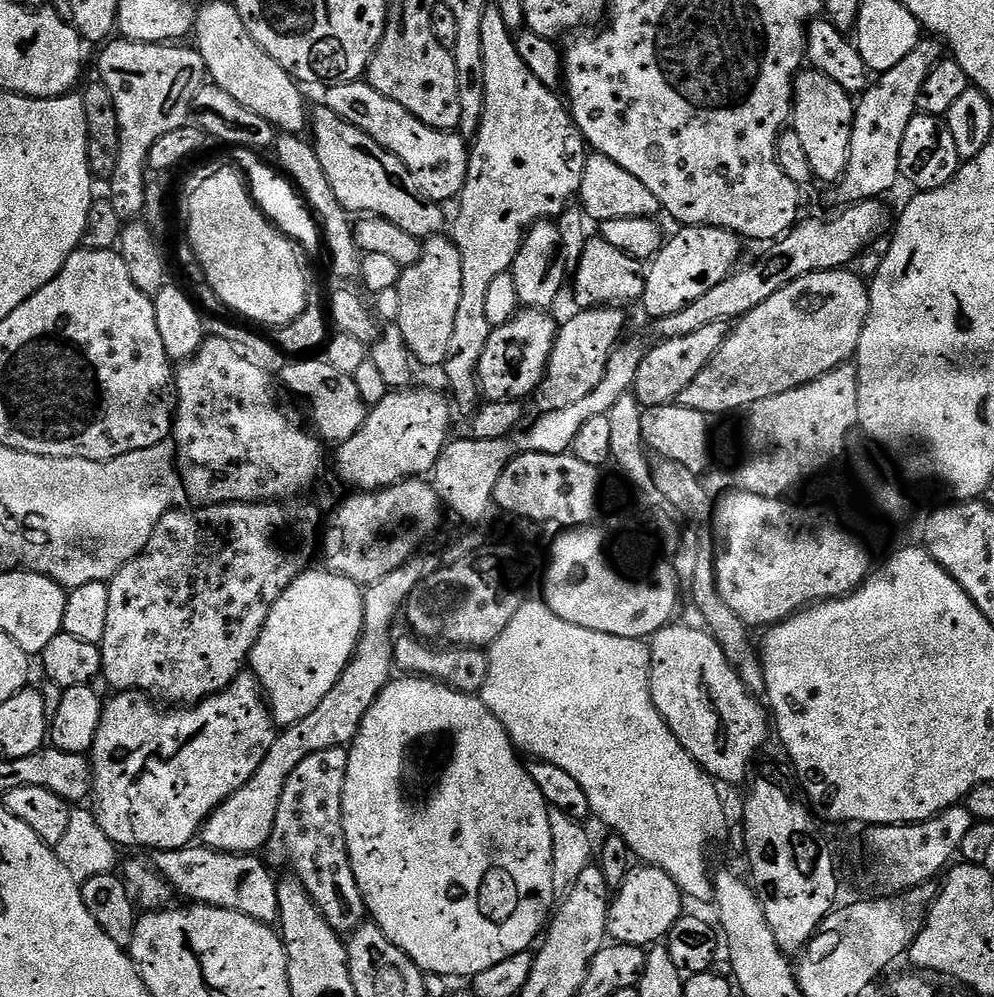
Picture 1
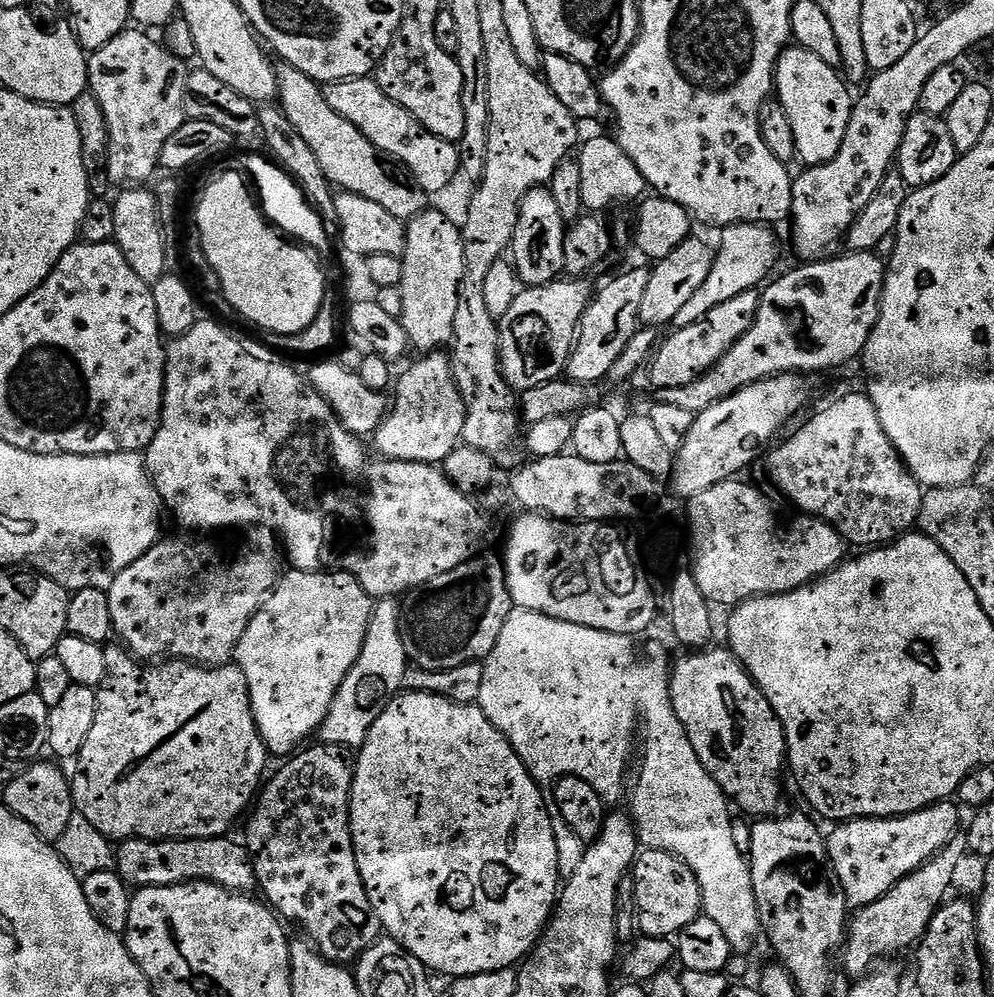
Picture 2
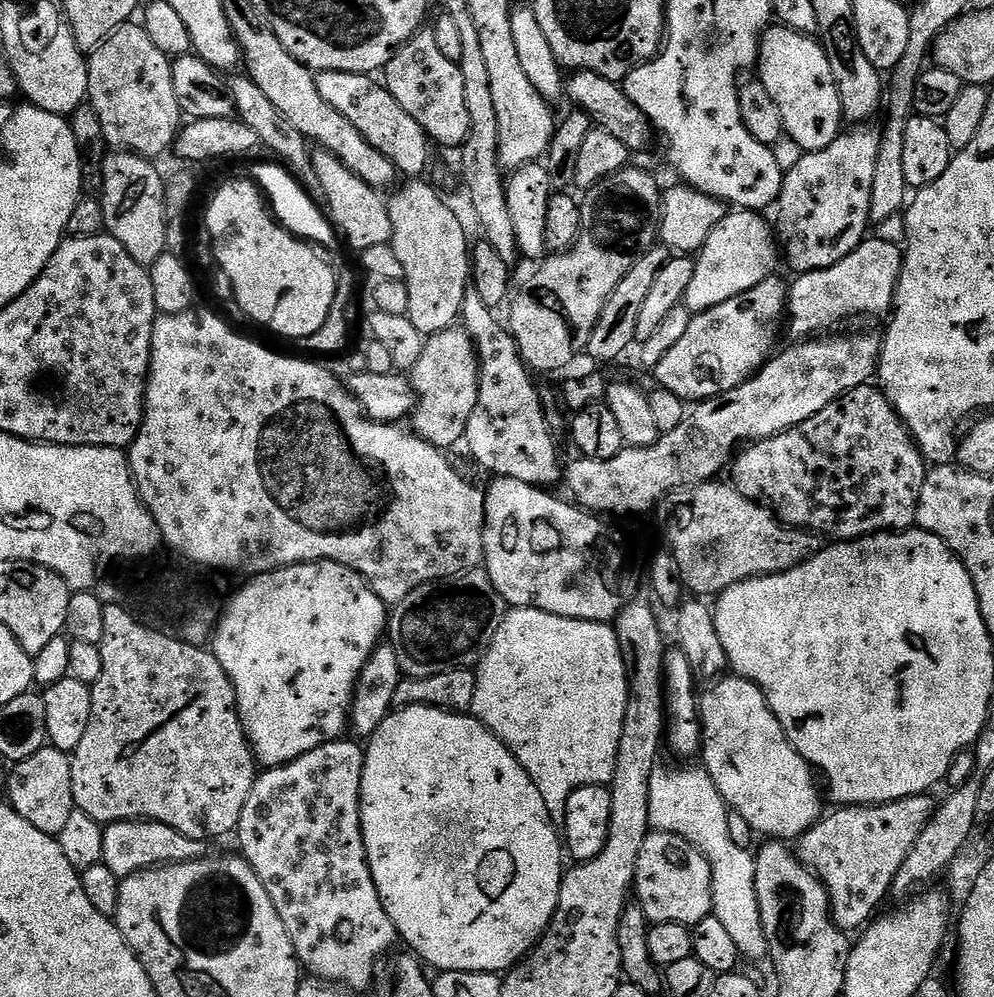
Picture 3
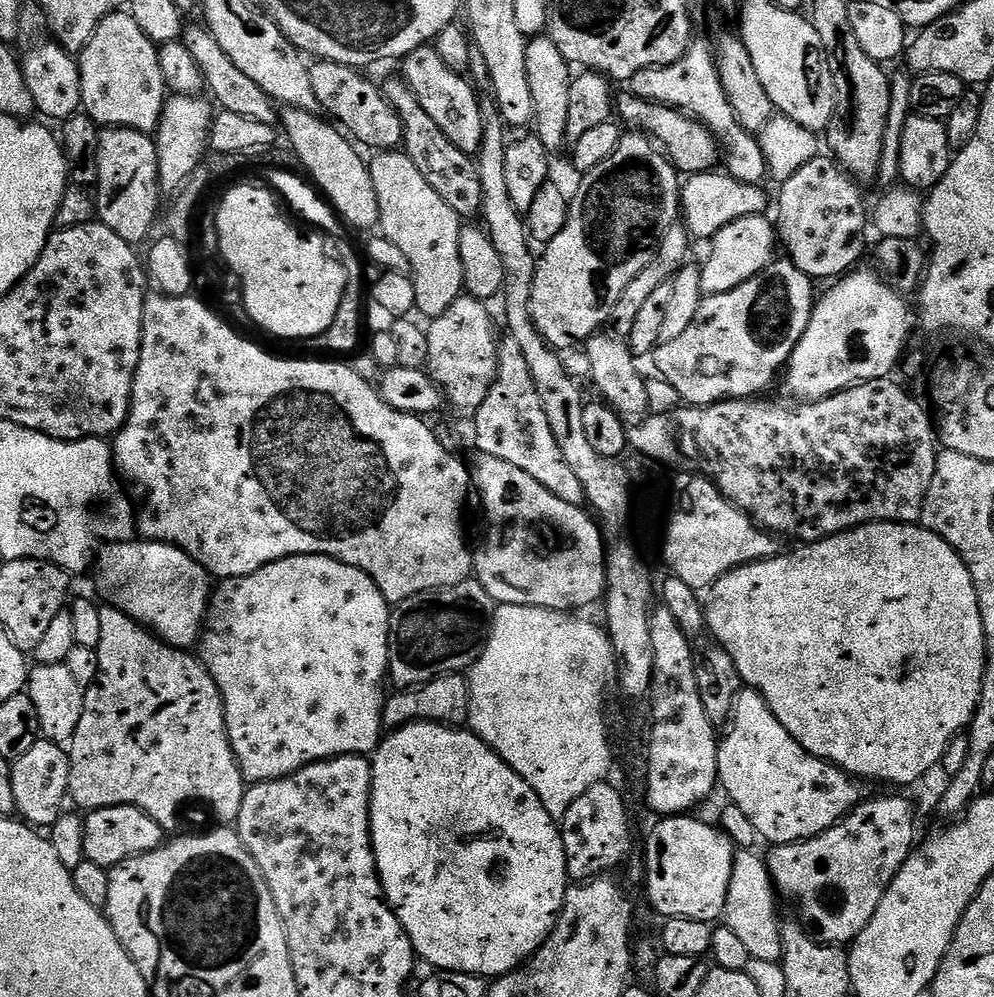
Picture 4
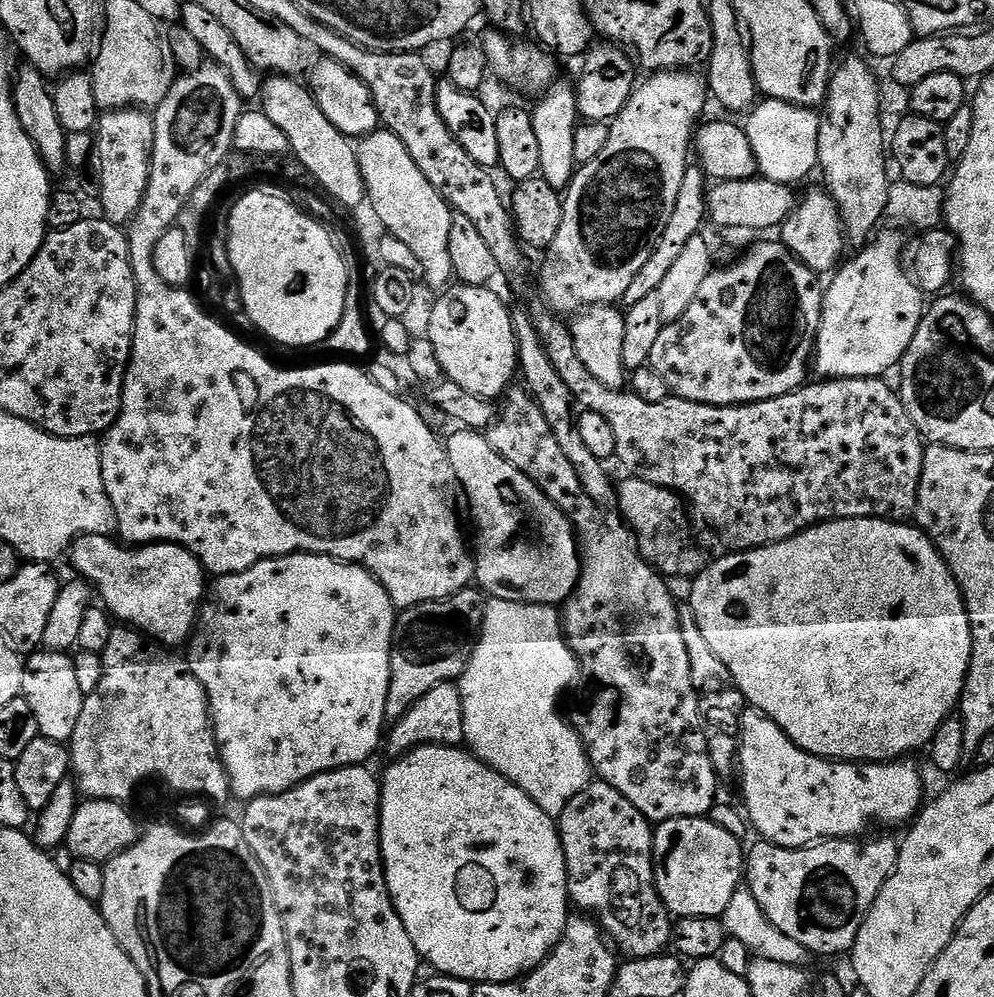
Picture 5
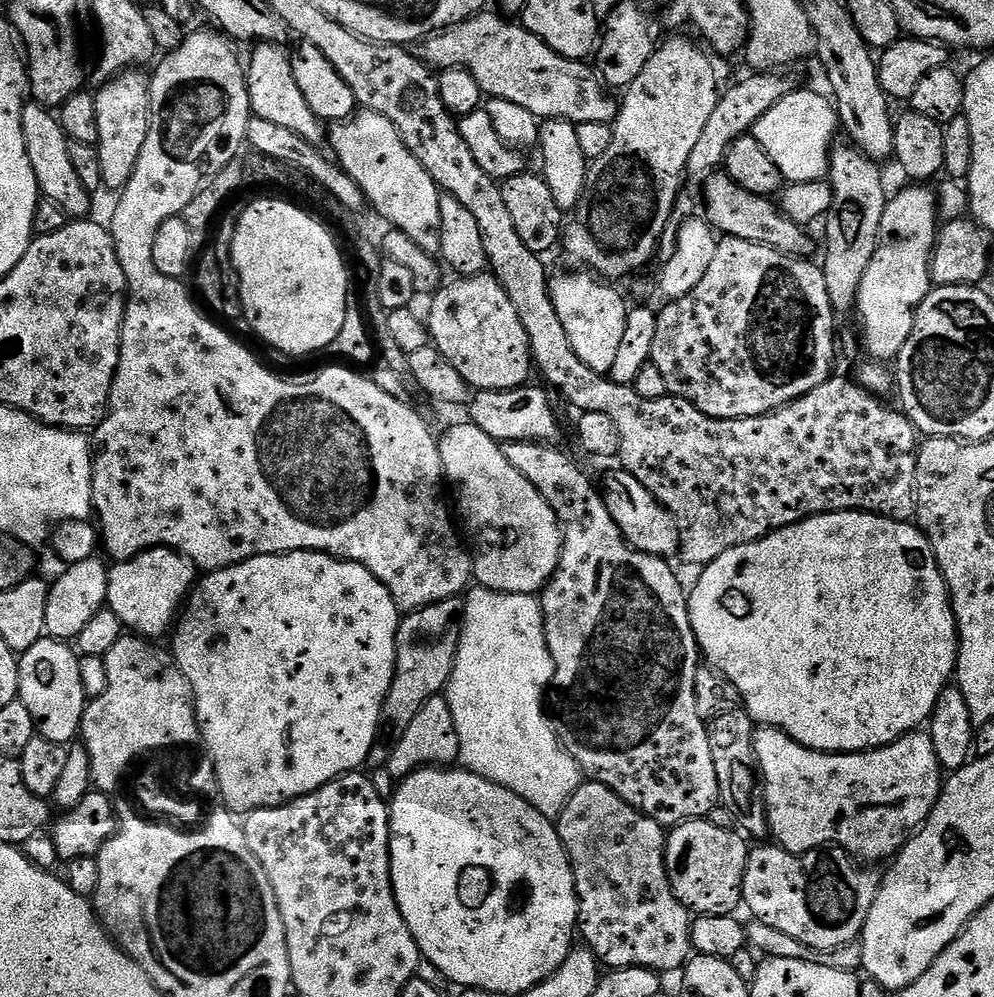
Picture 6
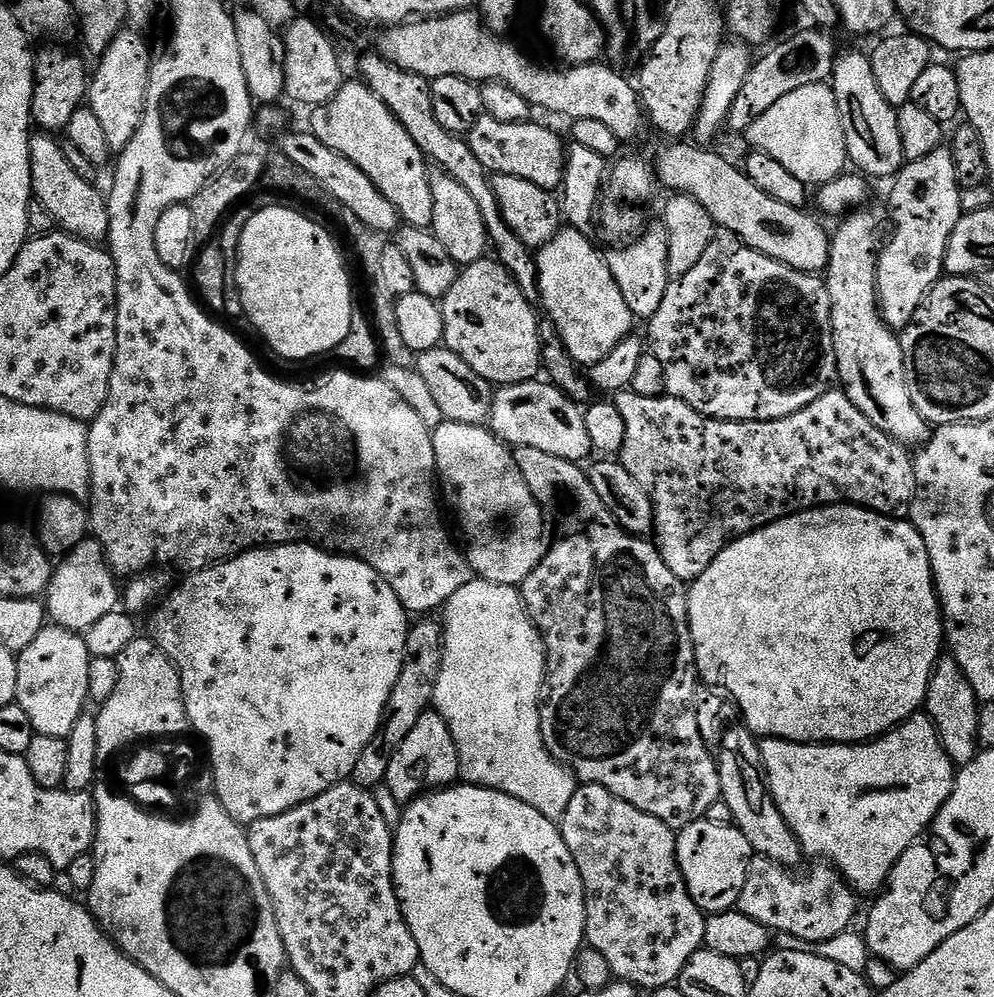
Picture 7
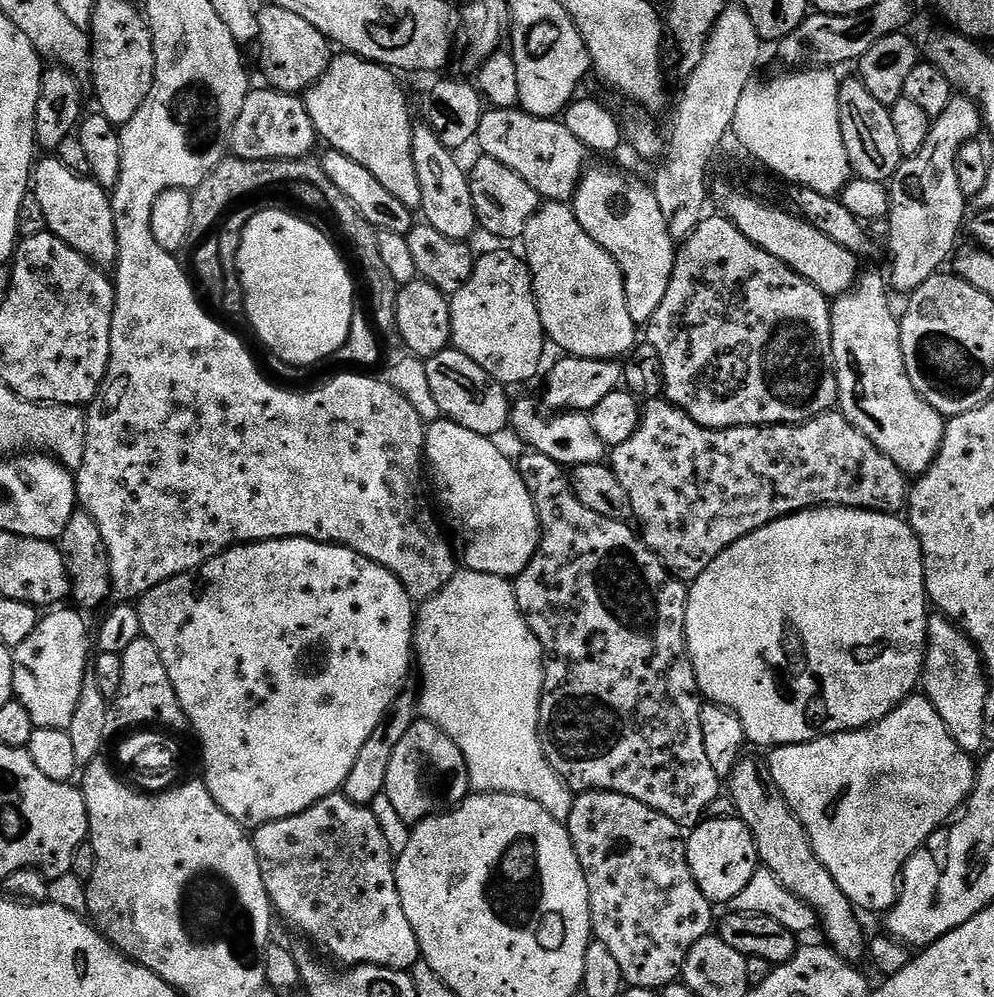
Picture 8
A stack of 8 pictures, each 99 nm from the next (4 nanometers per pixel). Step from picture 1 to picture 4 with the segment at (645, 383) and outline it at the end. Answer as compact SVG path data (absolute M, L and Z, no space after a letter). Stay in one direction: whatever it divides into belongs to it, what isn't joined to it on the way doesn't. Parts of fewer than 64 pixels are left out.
M787 258L773 259L756 276L725 293L705 295L697 314L674 341L660 344L654 353L659 379L674 386L681 401L688 406L716 404L720 400L747 400L759 397L772 383L777 383L782 369L794 354L814 311L814 281L802 274Z

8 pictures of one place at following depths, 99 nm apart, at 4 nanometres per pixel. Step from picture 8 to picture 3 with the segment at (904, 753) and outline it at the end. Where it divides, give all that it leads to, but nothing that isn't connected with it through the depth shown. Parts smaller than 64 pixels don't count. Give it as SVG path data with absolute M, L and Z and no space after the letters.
M735 674L713 684L698 700L702 767L718 786L725 804L746 818L753 833L761 832L776 842L795 841L822 816L822 792L816 789L812 765L794 750L757 684Z

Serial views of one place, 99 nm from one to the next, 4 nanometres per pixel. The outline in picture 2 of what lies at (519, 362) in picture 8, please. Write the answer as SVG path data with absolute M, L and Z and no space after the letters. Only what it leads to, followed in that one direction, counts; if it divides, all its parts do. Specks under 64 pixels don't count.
M437 350L421 355L419 359L401 376L399 373L395 381L396 401L391 401L384 421L374 434L375 451L385 460L440 466L462 444L464 403L454 382L452 362L447 351Z

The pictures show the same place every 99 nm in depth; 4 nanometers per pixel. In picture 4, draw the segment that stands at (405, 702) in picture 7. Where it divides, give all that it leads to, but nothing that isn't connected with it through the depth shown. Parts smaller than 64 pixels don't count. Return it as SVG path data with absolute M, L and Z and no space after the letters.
M475 578L449 588L439 588L436 592L423 592L395 605L388 617L388 676L391 683L393 680L397 689L407 690L420 688L439 676L467 673L486 650L497 607L492 595Z

